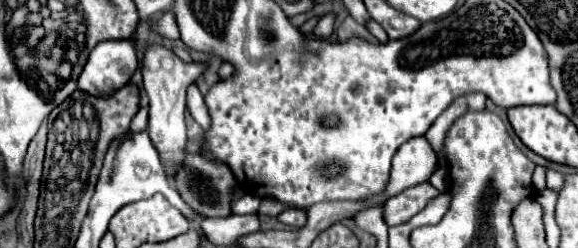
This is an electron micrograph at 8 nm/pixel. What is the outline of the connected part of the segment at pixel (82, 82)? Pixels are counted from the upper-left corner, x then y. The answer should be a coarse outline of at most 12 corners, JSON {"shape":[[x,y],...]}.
{"shape":[[133,38],[99,42],[79,88],[111,96],[138,67]]}

